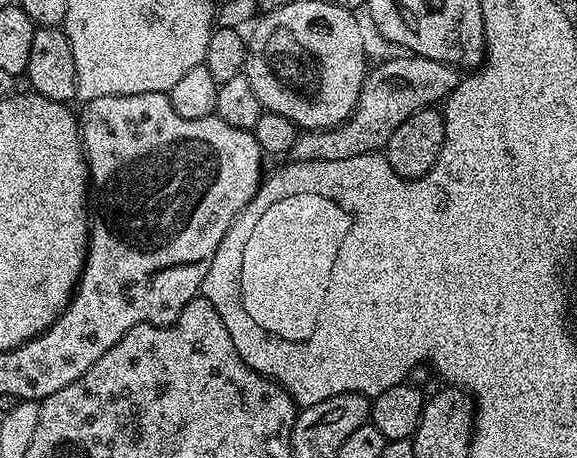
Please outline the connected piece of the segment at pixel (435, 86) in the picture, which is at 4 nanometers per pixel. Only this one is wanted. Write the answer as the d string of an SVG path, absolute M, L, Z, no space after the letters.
M414 54L399 55L403 56L387 60L368 71L363 79L358 106L345 123L325 131L300 133L292 148L292 157L301 161L340 161L356 157L357 154L382 151L393 131L397 130L406 118L419 109L444 101L460 82L460 71L452 64Z

